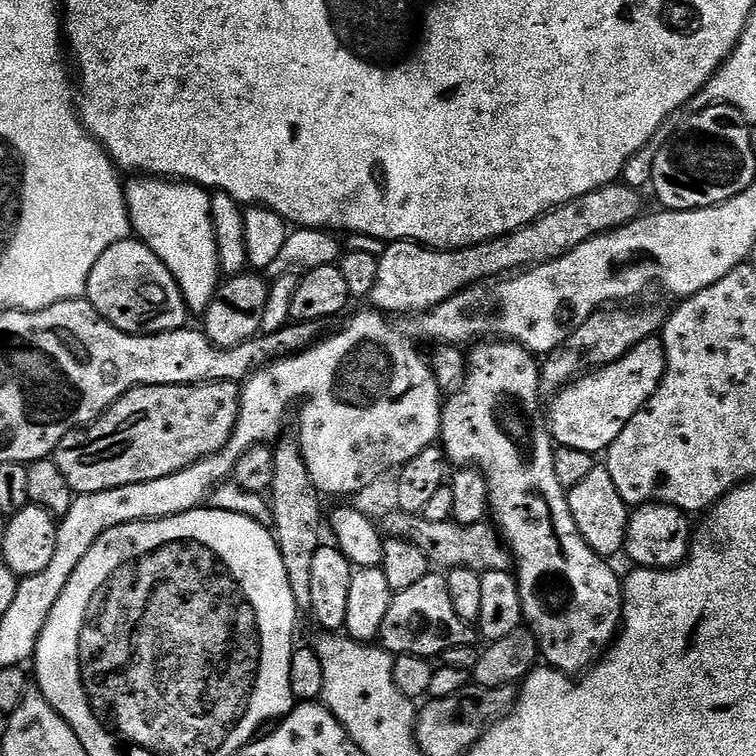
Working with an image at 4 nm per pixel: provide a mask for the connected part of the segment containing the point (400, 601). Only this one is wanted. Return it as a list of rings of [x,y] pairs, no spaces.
[[[429,571],[422,582],[395,593],[386,616],[381,620],[378,635],[379,647],[391,652],[393,657],[423,656],[437,658],[451,648],[460,648],[468,640],[469,625],[454,614],[454,602],[450,602],[450,586],[446,586],[446,575]]]

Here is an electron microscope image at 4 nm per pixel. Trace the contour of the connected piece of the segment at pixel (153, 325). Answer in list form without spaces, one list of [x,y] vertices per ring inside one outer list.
[[[129,238],[110,246],[94,270],[90,270],[87,300],[104,320],[114,327],[135,336],[153,336],[185,327],[190,313],[170,270],[148,247],[135,238]]]

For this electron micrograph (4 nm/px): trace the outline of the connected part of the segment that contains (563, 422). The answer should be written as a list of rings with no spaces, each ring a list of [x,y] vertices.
[[[659,339],[643,340],[618,362],[597,368],[587,376],[565,384],[551,397],[552,409],[547,409],[546,424],[552,439],[561,448],[582,450],[593,454],[607,453],[608,447],[622,434],[626,422],[658,390],[664,377],[664,346]]]

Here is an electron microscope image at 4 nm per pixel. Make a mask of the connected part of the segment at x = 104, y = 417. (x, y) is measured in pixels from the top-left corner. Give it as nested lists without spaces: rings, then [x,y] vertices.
[[[232,382],[131,388],[125,396],[115,400],[93,424],[67,432],[62,442],[58,442],[54,459],[58,470],[76,494],[150,482],[154,478],[172,476],[224,449],[232,436],[239,413],[240,388]]]

